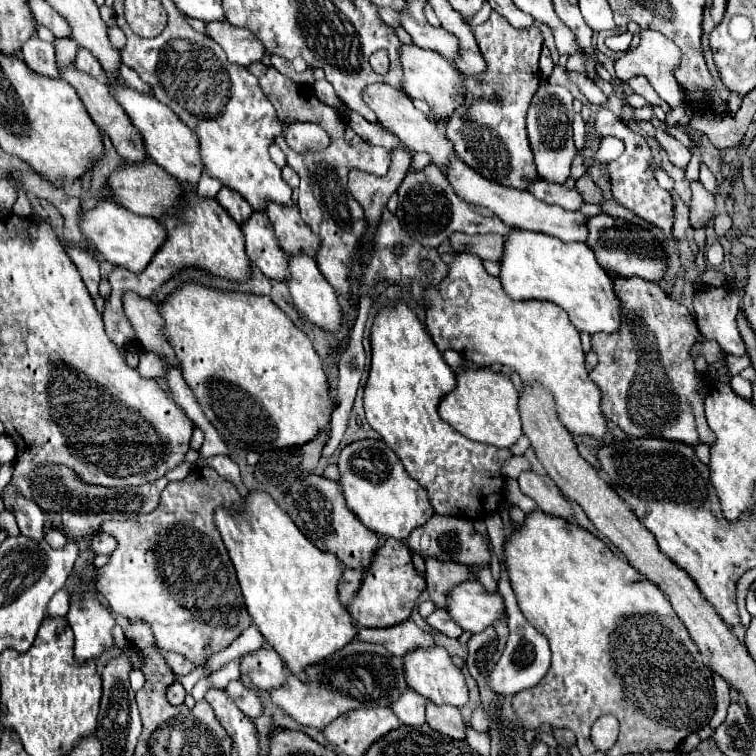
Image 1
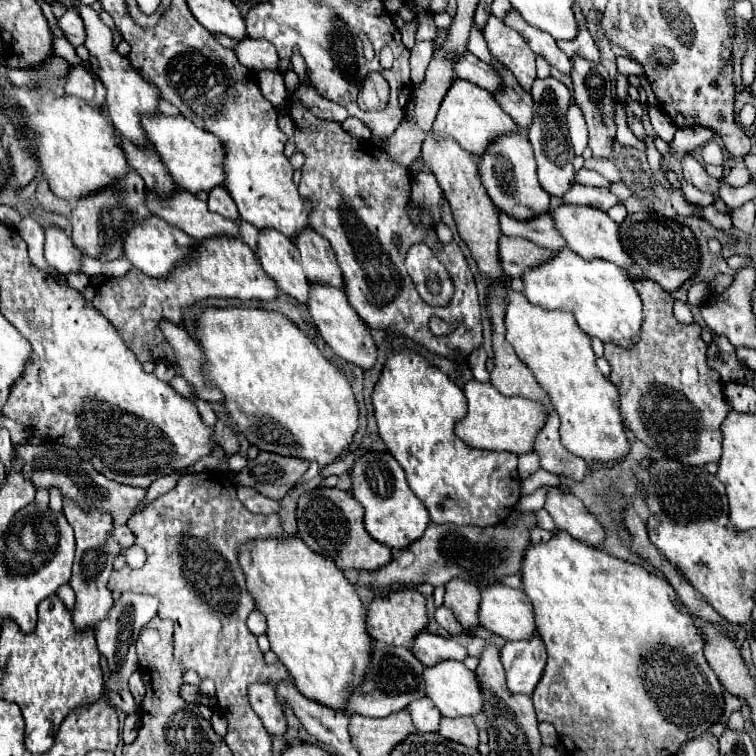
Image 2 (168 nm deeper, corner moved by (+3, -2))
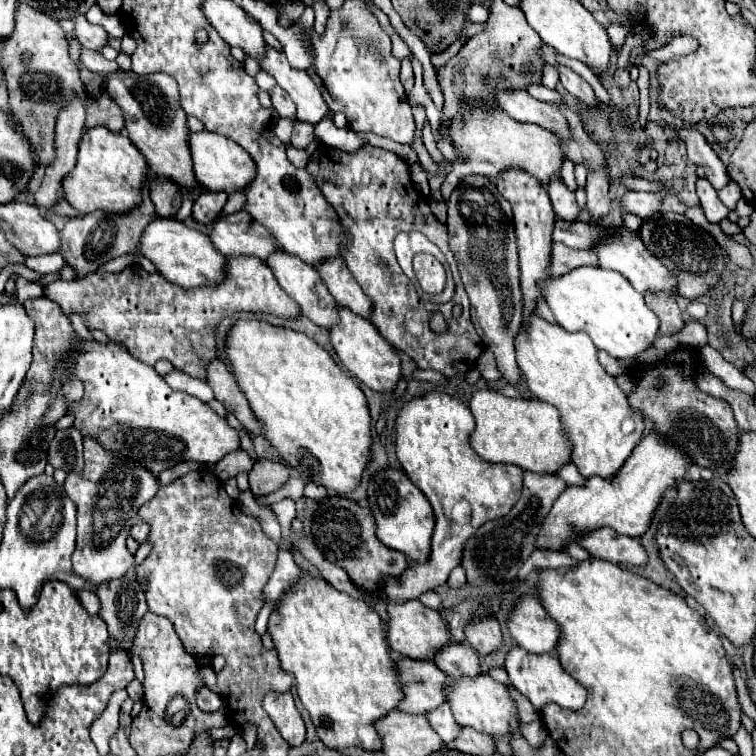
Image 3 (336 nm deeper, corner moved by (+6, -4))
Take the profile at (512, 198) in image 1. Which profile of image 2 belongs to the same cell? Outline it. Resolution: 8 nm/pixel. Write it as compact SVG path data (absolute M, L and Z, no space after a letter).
M559 205L557 209L549 211L553 223L555 223L555 229L563 235L567 247L581 255L583 259L607 259L619 267L629 267L631 265L631 259L629 255L621 249L621 243L619 243L619 237L617 237L617 223L609 219L609 215L601 209L595 209L595 207L585 207L585 205Z

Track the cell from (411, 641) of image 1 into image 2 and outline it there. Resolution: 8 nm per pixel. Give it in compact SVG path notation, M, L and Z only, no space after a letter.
M419 633L413 639L413 645L409 647L411 653L415 653L415 657L425 665L435 665L443 659L455 659L455 661L463 661L467 657L465 647L461 647L459 643L441 637L441 635L433 635L433 633Z

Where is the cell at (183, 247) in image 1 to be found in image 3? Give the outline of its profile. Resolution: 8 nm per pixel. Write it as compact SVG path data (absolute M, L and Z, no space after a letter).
M234 257L228 259L228 277L220 285L200 286L183 289L175 284L168 283L160 273L146 273L140 265L130 265L120 273L88 273L84 279L76 281L52 281L44 287L44 295L56 301L66 315L78 313L84 325L92 329L102 329L112 341L122 343L132 357L146 365L154 365L158 359L168 359L176 369L188 373L196 379L206 379L204 363L218 359L216 347L216 327L228 315L250 311L250 313L272 313L286 319L300 317L300 307L294 299L286 295L286 291L278 285L272 269L256 259L256 257Z

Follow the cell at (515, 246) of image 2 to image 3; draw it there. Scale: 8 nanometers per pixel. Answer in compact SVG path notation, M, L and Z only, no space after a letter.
M554 243L552 245L552 267L550 273L552 277L560 277L566 275L568 271L576 269L576 267L598 267L596 263L596 255L592 255L590 251L576 251L566 247L564 243Z

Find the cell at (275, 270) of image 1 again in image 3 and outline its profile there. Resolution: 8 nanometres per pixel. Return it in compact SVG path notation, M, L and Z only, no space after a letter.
M276 253L276 255L272 255L266 263L268 263L268 267L272 269L272 273L276 275L280 287L300 305L302 313L304 313L310 321L314 321L316 325L326 327L326 329L330 329L330 327L334 327L334 325L338 323L338 303L336 303L334 297L328 293L326 283L320 279L320 273L318 273L314 267L302 263L298 257L290 255L290 253Z

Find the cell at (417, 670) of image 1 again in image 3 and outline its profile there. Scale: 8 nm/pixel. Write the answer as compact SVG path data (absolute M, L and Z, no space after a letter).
M480 675L476 679L470 679L470 677L454 679L454 683L448 687L448 703L452 705L454 719L462 727L472 727L488 735L508 735L510 723L518 719L518 705L510 697L508 689L488 675Z

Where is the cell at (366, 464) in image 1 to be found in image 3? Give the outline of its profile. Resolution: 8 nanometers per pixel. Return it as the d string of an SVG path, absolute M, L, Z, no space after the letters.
M398 469L378 471L368 485L368 501L378 525L378 539L390 549L410 555L412 561L424 563L430 559L430 541L434 531L434 511L426 495Z

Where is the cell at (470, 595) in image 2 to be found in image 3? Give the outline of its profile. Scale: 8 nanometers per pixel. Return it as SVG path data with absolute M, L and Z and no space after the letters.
M494 617L472 621L472 623L466 627L466 637L468 637L468 643L470 643L480 655L494 653L494 651L500 649L502 643L504 643L502 629L500 629L500 625L498 625L498 621L496 621Z

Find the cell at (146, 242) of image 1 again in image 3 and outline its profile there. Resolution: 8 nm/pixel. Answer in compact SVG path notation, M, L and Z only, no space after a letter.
M174 219L152 221L142 233L140 251L144 257L148 257L158 267L158 271L168 281L172 281L180 287L216 285L216 283L222 283L224 275L226 275L228 259L224 255L220 255L220 251L216 251L216 247L210 243L210 239L204 233L200 233L180 221L174 221Z

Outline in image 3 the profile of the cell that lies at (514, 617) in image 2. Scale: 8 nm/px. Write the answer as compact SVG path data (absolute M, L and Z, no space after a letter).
M522 597L508 621L514 641L530 653L552 653L560 641L560 625L546 613L538 597Z

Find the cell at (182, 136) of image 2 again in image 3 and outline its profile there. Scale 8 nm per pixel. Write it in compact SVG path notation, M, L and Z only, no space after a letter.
M210 131L190 133L190 147L192 147L196 179L208 191L226 191L226 193L242 191L256 175L256 163L252 163L252 157L228 137Z

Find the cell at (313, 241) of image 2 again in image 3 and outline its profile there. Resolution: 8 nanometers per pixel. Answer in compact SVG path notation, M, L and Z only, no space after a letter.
M332 259L328 263L324 261L316 269L322 275L324 283L328 285L328 291L334 295L334 299L340 307L346 307L346 309L354 311L356 315L362 315L364 319L370 319L372 301L360 289L358 281L348 271L344 259Z

